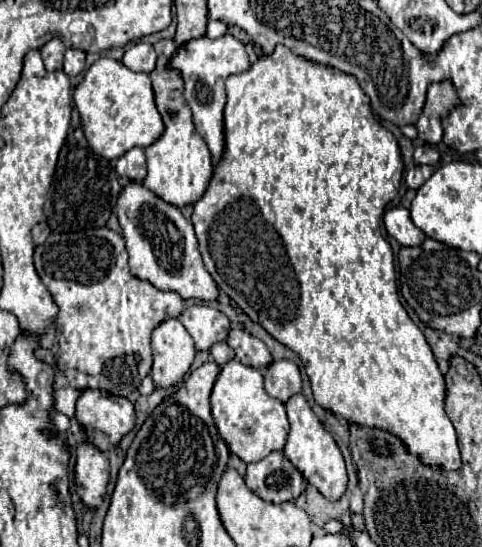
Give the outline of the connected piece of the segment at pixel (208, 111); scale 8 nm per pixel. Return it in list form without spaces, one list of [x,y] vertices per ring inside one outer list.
[[[226,34],[222,38],[210,40],[206,36],[190,40],[186,44],[182,44],[176,52],[176,56],[170,60],[172,68],[178,68],[182,72],[184,78],[184,96],[186,102],[192,108],[194,114],[194,126],[198,130],[198,134],[204,138],[204,142],[208,144],[210,152],[212,152],[212,160],[218,162],[224,150],[224,122],[222,122],[222,110],[226,104],[226,92],[224,92],[224,80],[232,74],[240,74],[246,72],[250,68],[248,62],[248,54],[244,50],[244,44],[238,42],[234,36]]]

